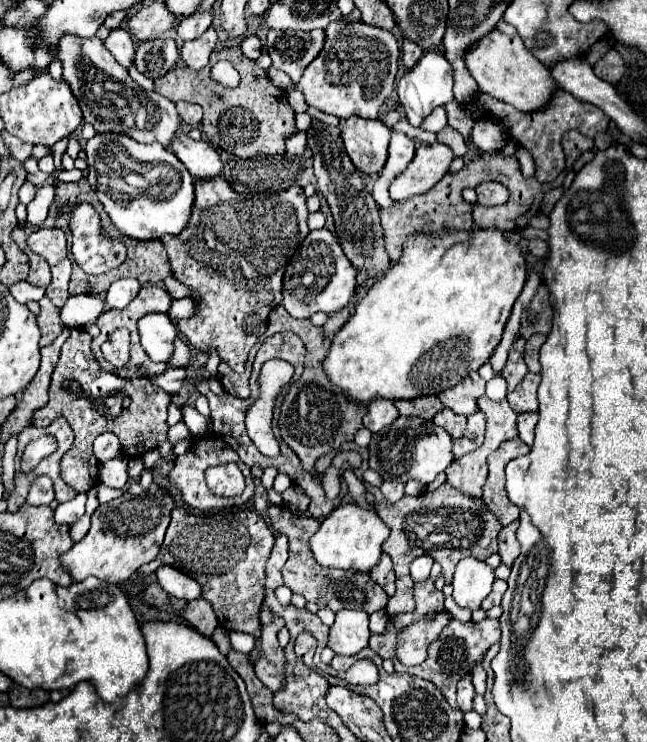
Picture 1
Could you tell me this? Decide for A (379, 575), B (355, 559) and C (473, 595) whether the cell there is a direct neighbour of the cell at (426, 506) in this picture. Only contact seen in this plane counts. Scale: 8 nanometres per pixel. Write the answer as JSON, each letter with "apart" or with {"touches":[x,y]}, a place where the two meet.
{"A":{"touches":[393,569]},"B":{"touches":[386,526]},"C":{"touches":[463,558]}}

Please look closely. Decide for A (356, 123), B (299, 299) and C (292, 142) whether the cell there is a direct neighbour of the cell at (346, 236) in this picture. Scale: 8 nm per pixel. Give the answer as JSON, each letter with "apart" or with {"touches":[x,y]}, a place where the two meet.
{"A":{"touches":[348,154]},"B":{"touches":[345,254]},"C":{"touches":[306,140]}}

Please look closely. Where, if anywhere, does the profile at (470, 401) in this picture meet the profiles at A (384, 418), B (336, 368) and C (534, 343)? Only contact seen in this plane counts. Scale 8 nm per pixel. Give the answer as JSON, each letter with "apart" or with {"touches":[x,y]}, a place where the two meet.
{"A":"apart","B":{"touches":[458,383]},"C":"apart"}

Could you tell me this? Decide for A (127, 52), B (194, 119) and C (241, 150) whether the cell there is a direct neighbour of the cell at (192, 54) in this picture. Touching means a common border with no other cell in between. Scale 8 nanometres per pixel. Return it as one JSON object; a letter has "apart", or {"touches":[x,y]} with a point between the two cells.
{"A":"apart","B":"apart","C":{"touches":[191,68]}}

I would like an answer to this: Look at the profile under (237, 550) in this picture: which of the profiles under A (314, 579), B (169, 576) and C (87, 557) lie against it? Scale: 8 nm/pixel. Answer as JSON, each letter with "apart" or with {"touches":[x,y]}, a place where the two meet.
{"A":{"touches":[270,527]},"B":{"touches":[186,574]},"C":{"touches":[164,535]}}

